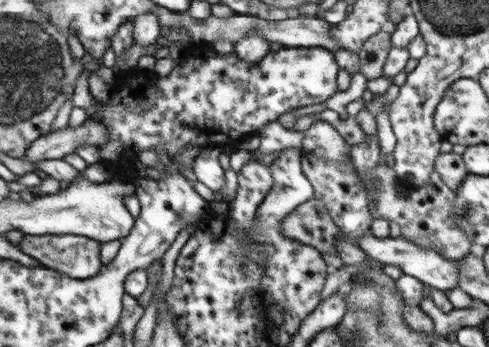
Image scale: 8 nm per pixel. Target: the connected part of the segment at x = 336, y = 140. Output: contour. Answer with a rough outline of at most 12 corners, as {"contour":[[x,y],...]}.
{"contour":[[320,120],[305,131],[302,148],[321,159],[351,150],[333,125]]}

